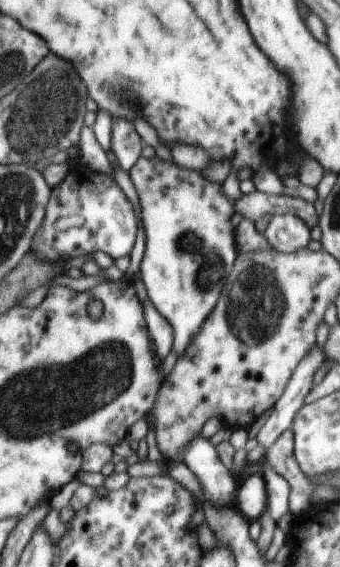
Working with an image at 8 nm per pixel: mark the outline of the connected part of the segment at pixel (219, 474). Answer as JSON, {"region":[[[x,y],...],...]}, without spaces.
{"region":[[[196,435],[196,439],[188,443],[187,450],[182,455],[182,462],[200,481],[204,497],[212,503],[214,509],[216,505],[232,505],[236,483],[230,475],[230,470],[228,471],[218,459],[218,453],[208,439]]]}

